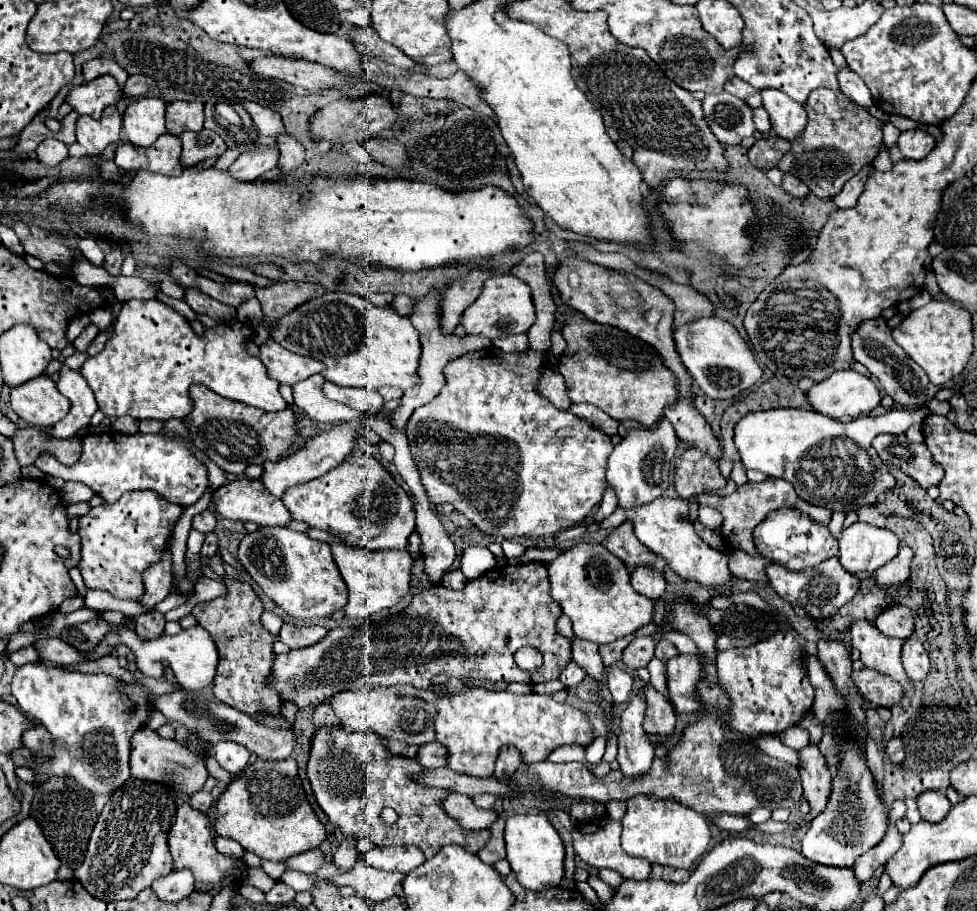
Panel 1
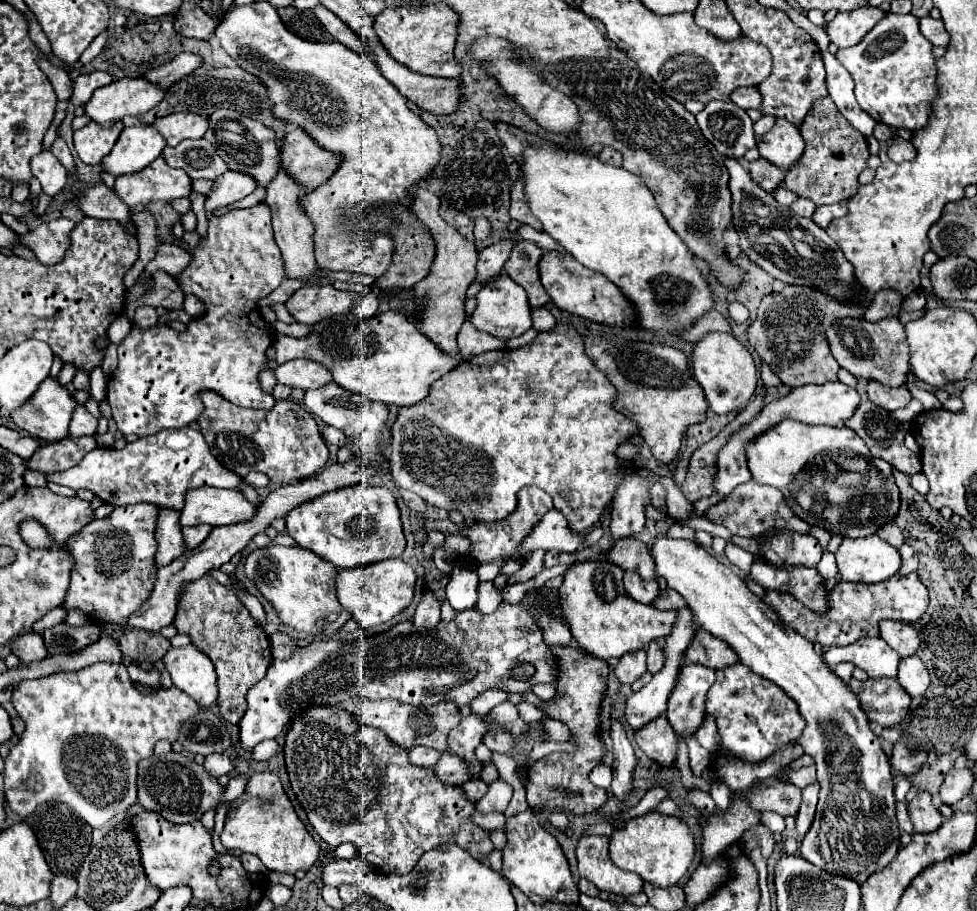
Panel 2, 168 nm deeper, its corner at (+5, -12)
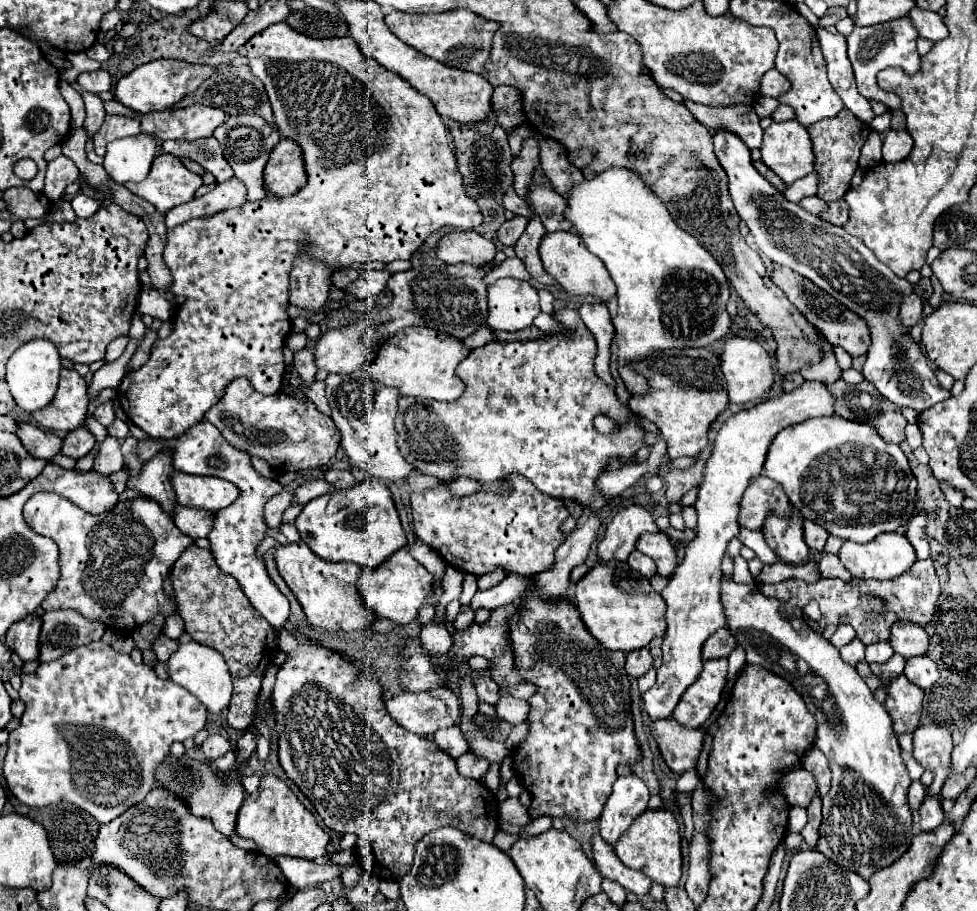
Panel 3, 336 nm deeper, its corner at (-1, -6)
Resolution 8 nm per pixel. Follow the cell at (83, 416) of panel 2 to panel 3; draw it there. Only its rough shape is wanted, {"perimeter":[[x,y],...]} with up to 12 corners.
{"perimeter":[[111,402],[97,406],[93,416],[103,426],[115,418]]}

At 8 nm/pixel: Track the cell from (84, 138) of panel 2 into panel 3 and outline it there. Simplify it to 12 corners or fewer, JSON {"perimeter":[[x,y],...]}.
{"perimeter":[[105,116],[93,134],[93,146],[105,156],[113,140],[135,136],[141,124],[127,116]]}

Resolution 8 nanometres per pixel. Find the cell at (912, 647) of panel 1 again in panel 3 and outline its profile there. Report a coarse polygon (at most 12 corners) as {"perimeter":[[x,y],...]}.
{"perimeter":[[927,656],[909,658],[903,672],[919,688],[931,688],[939,670]]}

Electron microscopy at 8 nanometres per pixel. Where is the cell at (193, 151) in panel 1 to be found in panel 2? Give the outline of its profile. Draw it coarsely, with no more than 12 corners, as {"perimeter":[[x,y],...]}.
{"perimeter":[[205,138],[165,146],[169,166],[217,180],[227,164]]}

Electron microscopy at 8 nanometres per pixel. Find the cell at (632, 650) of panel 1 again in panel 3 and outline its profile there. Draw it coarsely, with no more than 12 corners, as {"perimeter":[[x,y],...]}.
{"perimeter":[[649,648],[627,654],[625,670],[629,676],[643,676],[653,664]]}

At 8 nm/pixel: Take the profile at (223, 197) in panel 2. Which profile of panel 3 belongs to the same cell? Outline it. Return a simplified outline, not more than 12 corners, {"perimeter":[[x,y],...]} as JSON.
{"perimeter":[[231,178],[205,196],[171,208],[167,228],[247,202],[245,184]]}

